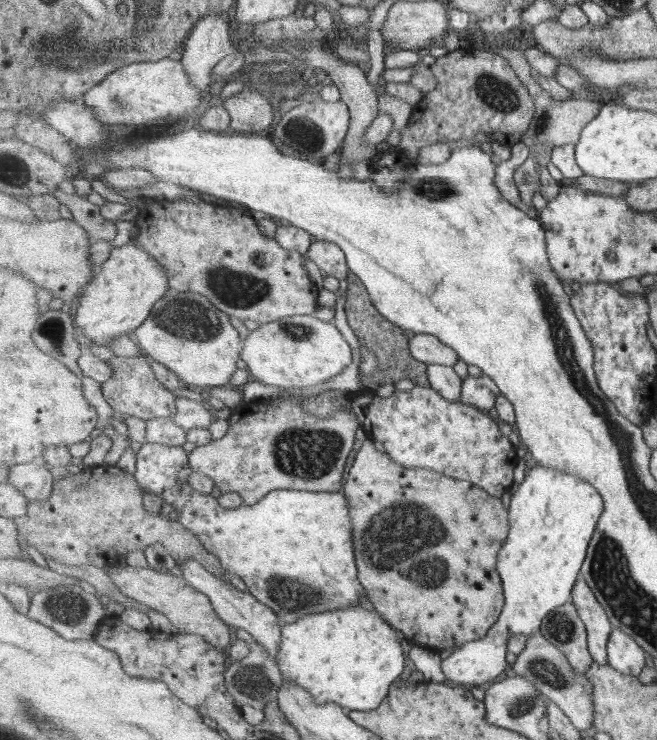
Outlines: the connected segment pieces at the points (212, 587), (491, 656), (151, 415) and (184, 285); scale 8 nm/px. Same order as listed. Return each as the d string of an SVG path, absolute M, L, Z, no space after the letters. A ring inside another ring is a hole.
M191 558L191 561L187 561L181 565L180 568L182 569L183 577L189 581L191 586L194 586L197 590L209 596L209 600L216 607L217 614L232 629L243 628L243 630L250 632L269 651L269 655L277 660L279 649L281 649L281 633L283 633L283 627L279 626L277 614L275 614L273 608L269 608L266 604L259 602L257 597L248 594L246 591L237 590L227 580L211 574L201 562L193 561L193 558Z
M536 466L510 499L511 531L501 547L497 570L505 588L505 606L497 624L480 639L469 641L442 660L448 683L458 686L493 682L507 668L508 640L514 631L532 636L553 610L571 602L577 576L587 556L605 500L591 482L557 468Z
M140 354L135 357L110 355L107 361L111 363L111 367L113 367L113 371L115 371L115 376L113 376L112 380L103 384L104 398L121 417L137 417L147 422L157 418L174 417L177 415L177 397L173 396L173 394L155 378L152 363L149 362L145 355Z
M143 197L132 199L130 204L138 206L140 211L135 220L138 234L133 239L149 254L153 254L161 266L165 266L171 292L202 294L230 317L241 321L253 320L261 325L297 315L313 315L318 308L320 291L307 272L307 254L286 249L276 238L263 236L257 228L257 221L249 212L238 210L235 206L217 208L213 203L205 202L205 199L193 203L183 198L167 200Z

